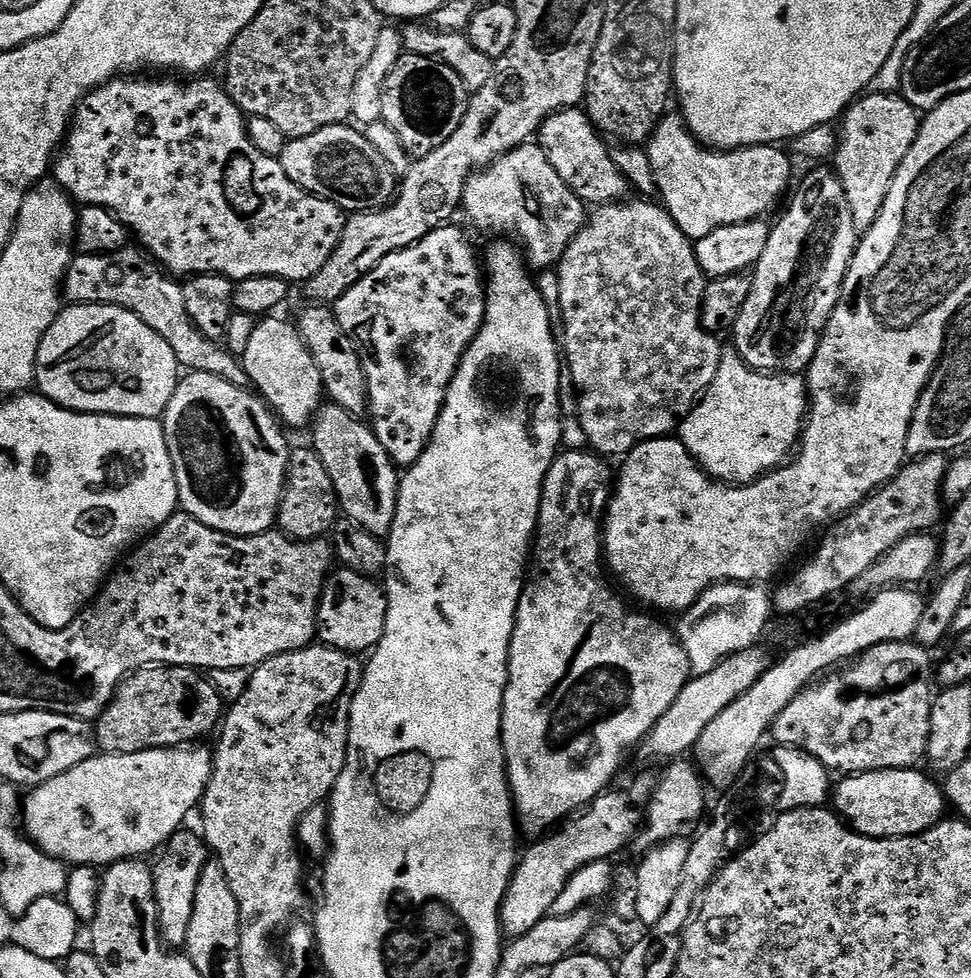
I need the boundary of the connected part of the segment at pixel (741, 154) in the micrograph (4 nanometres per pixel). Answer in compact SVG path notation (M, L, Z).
M665 115L660 121L646 145L646 151L650 158L650 166L654 166L656 190L662 206L670 214L670 218L678 222L682 234L686 234L695 242L706 238L706 234L722 226L765 217L765 213L779 202L780 195L787 190L788 183L792 180L793 157L787 151L784 153L783 147L770 144L756 144L753 148L713 150L701 144L688 131L683 115L672 115Z

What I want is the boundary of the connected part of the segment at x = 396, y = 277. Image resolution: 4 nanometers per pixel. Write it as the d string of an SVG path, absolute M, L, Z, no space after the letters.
M452 227L435 228L430 234L426 234L426 238L422 238L414 246L410 246L406 250L398 250L394 254L382 258L382 262L378 262L378 266L374 266L374 270L370 270L370 274L366 274L358 282L354 282L354 286L350 286L350 290L346 290L346 294L342 294L342 298L334 305L336 321L342 326L342 330L346 330L346 334L350 334L356 341L364 358L364 369L368 375L368 406L370 417L372 416L370 427L375 432L378 442L382 442L382 450L386 450L386 454L390 454L393 462L404 470L411 468L413 464L418 462L418 458L431 442L434 426L438 422L440 412L444 409L444 399L448 393L448 387L452 385L452 379L458 370L460 360L466 354L470 342L474 342L484 321L486 276L482 271L481 257L478 252L476 256L476 248L468 241L467 234L460 228Z

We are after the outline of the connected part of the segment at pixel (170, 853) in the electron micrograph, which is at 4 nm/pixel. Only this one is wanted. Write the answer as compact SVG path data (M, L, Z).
M178 831L169 838L168 843L155 857L156 864L152 868L160 938L173 950L183 949L188 943L190 917L194 914L194 894L198 894L198 878L202 878L202 870L210 863L210 849L203 835L199 831L188 831Z

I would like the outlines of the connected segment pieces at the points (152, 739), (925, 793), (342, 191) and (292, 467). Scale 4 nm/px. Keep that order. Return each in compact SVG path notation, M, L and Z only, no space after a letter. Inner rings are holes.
M149 666L133 672L94 722L96 743L104 754L134 754L155 748L179 748L217 731L226 701L211 679L195 668Z
M919 767L891 768L890 770L874 770L873 772L858 772L845 775L841 779L844 781L841 784L839 781L834 788L835 811L849 828L852 828L858 834L869 836L875 840L922 834L945 819L946 797L943 787L937 781L935 784L926 773L920 771Z
M348 122L335 124L314 134L306 134L306 138L288 140L278 157L282 170L286 170L286 178L290 178L290 182L305 188L311 196L333 200L345 213L370 212L373 208L384 208L396 199L398 173L386 162L386 158L382 158L382 154L378 154L378 150L374 150L374 146L370 146L367 135L359 127L356 129L351 126L356 127Z
M311 446L293 447L288 458L288 483L284 485L284 496L280 499L279 531L291 536L293 540L319 540L333 531L339 512L340 502L336 499L334 482L326 472L326 466L322 464L320 455Z

